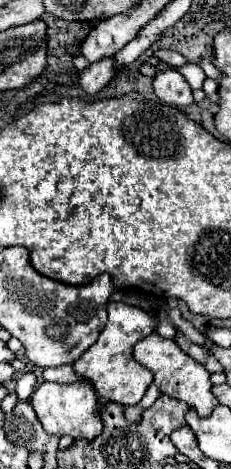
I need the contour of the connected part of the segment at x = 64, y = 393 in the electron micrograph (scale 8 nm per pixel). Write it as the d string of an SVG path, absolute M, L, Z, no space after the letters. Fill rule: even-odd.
M77 380L71 384L43 382L33 392L29 404L33 406L39 422L43 424L43 430L47 430L49 434L57 434L57 436L69 434L73 438L89 438L91 440L103 428L99 414L97 414L97 398L91 392L91 382L87 382L87 380Z

